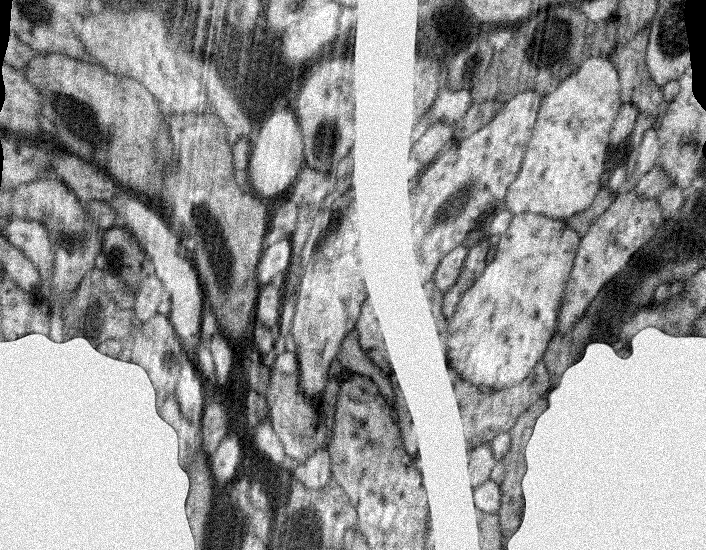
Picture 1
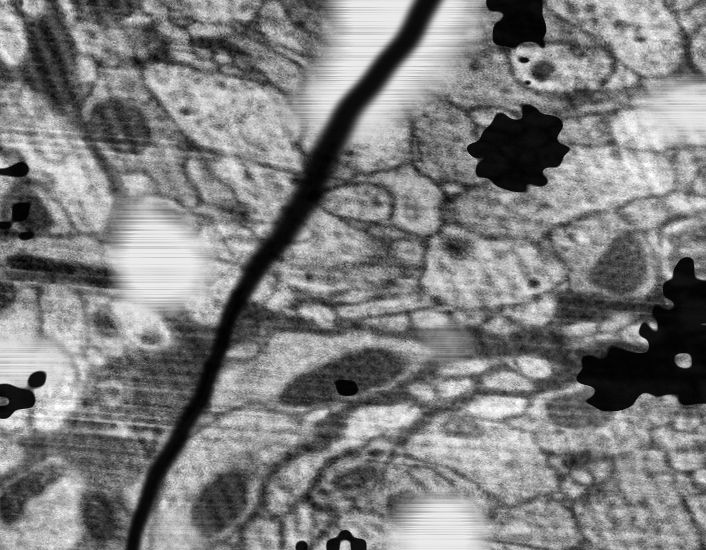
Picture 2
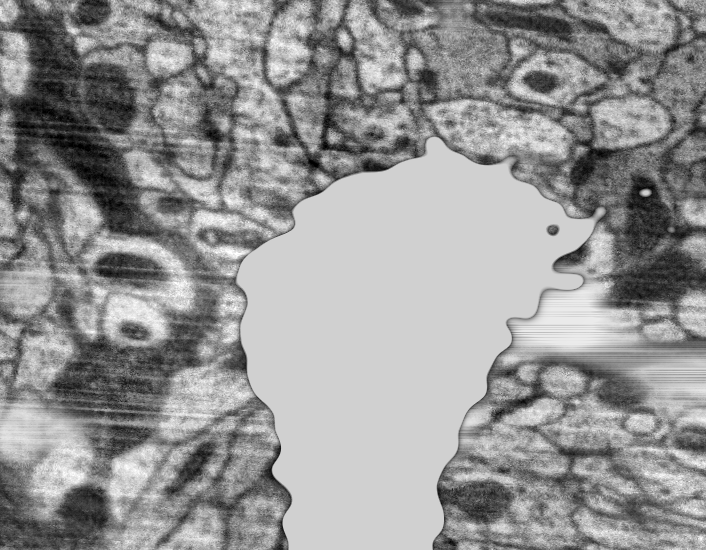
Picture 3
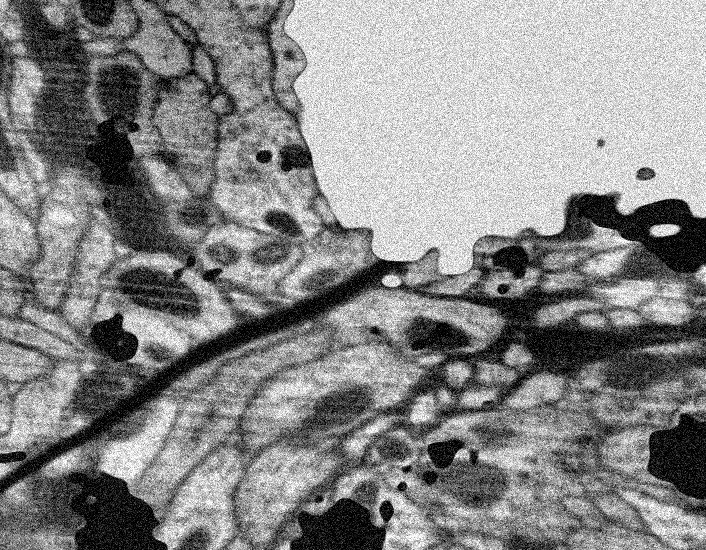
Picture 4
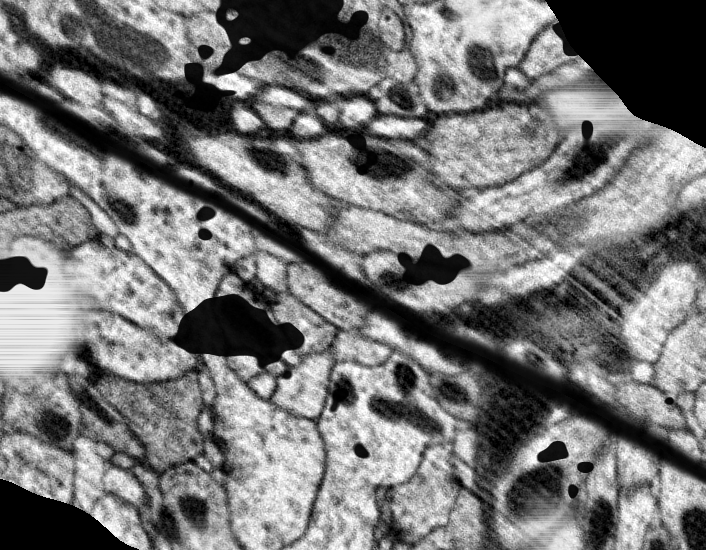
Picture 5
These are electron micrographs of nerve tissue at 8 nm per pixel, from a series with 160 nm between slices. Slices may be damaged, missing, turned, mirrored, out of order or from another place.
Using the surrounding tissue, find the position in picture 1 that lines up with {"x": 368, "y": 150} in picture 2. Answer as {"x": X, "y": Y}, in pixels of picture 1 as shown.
{"x": 480, "y": 331}

